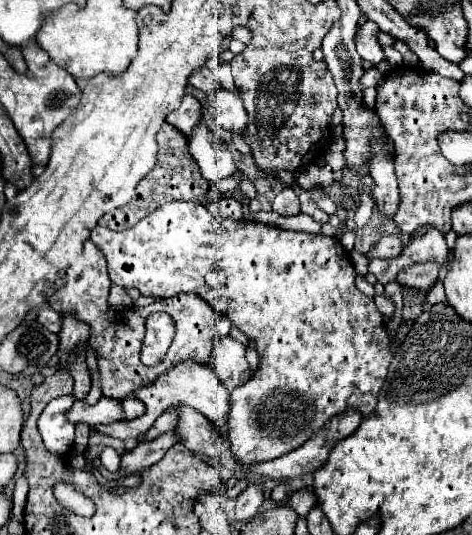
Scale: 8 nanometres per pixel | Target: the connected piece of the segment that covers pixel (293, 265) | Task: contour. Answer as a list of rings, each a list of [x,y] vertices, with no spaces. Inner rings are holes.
[[[172,201],[122,233],[98,225],[92,229],[90,241],[106,255],[112,283],[124,289],[136,287],[142,295],[156,299],[194,293],[256,341],[260,355],[258,371],[252,373],[246,385],[230,393],[228,441],[238,461],[254,465],[278,459],[298,449],[334,415],[348,409],[356,409],[362,417],[374,413],[394,355],[392,341],[396,335],[388,331],[374,299],[356,289],[356,273],[350,255],[336,237],[294,233],[254,221],[224,219],[212,215],[204,205]]]

